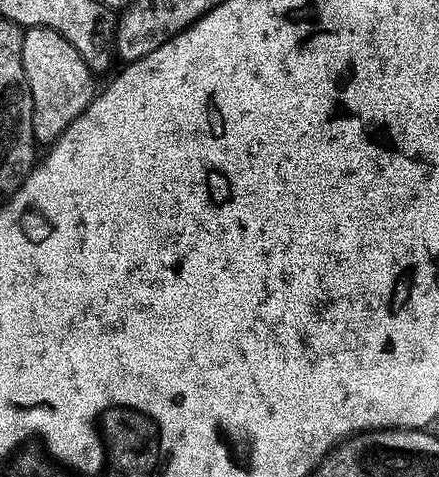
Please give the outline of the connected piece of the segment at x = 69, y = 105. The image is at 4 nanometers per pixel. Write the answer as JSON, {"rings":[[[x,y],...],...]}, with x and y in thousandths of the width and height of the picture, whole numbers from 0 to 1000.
{"rings":[[[66,57],[55,63],[48,128],[57,136],[57,161],[66,170],[66,195],[75,203],[75,279],[80,281],[80,298],[89,304],[98,304],[98,300],[100,304],[114,304],[144,285],[144,273],[216,205],[221,197],[221,180],[216,182],[219,159],[194,136],[185,111],[175,111],[175,103],[166,103],[166,94],[157,94],[157,86],[148,86],[148,78],[139,78],[139,69],[130,69],[109,57]]]}

